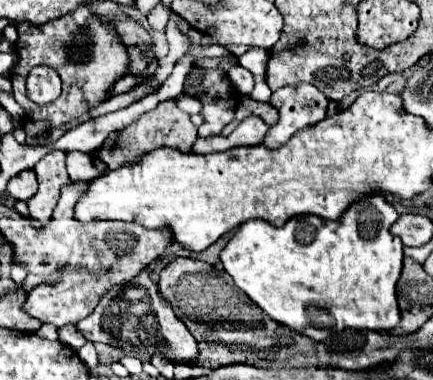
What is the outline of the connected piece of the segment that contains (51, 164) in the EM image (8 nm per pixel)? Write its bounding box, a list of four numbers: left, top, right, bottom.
[27,151,71,223]

